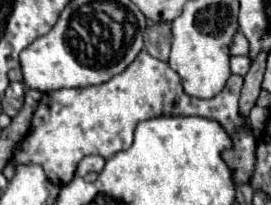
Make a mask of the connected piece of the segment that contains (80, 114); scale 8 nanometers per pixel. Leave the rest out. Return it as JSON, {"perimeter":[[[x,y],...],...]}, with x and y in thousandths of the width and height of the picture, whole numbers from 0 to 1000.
{"perimeter":[[[528,239],[454,356],[424,366],[395,405],[314,434],[218,434],[166,454],[122,551],[114,629],[77,698],[77,737],[63,746],[63,795],[159,805],[188,893],[232,912],[277,863],[277,815],[306,766],[373,756],[410,776],[432,737],[476,727],[506,600],[557,580],[565,561],[742,561],[808,590],[845,659],[867,659],[875,620],[911,600],[889,590],[882,551],[889,424],[897,376],[852,366],[808,463],[779,483],[705,473],[675,444],[668,385],[624,327],[624,307],[557,278]]]}

